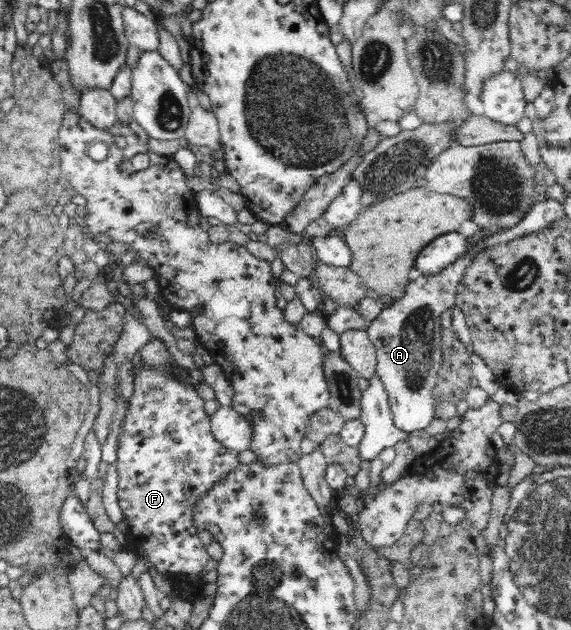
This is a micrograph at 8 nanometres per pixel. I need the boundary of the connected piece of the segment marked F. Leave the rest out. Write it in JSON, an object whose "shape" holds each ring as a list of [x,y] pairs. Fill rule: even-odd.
{"shape":[[[146,367],[142,369],[136,376],[134,376],[134,394],[130,400],[130,407],[128,412],[126,413],[126,417],[124,419],[123,431],[119,436],[120,444],[117,448],[117,477],[118,477],[118,492],[117,497],[119,498],[119,506],[123,514],[126,514],[128,517],[129,527],[126,533],[126,545],[130,551],[134,551],[135,554],[142,553],[148,557],[148,560],[152,563],[153,566],[156,566],[158,572],[162,573],[162,575],[168,576],[168,578],[178,578],[175,580],[175,584],[171,585],[171,591],[174,595],[177,595],[178,598],[182,598],[186,601],[194,602],[199,599],[199,591],[201,587],[205,584],[201,580],[202,570],[208,563],[209,553],[206,548],[204,548],[204,544],[200,542],[200,538],[198,537],[198,530],[196,527],[192,525],[192,505],[196,500],[198,500],[198,496],[202,496],[206,490],[212,486],[214,482],[218,482],[220,478],[224,478],[226,474],[232,472],[234,468],[238,468],[241,466],[238,463],[238,451],[226,449],[226,447],[222,447],[220,442],[214,439],[214,435],[212,435],[210,420],[211,417],[206,414],[204,411],[204,403],[205,400],[200,397],[197,392],[197,387],[194,385],[186,383],[180,383],[176,381],[176,379],[170,379],[166,373],[160,373],[160,371],[156,371],[150,367]]]}

